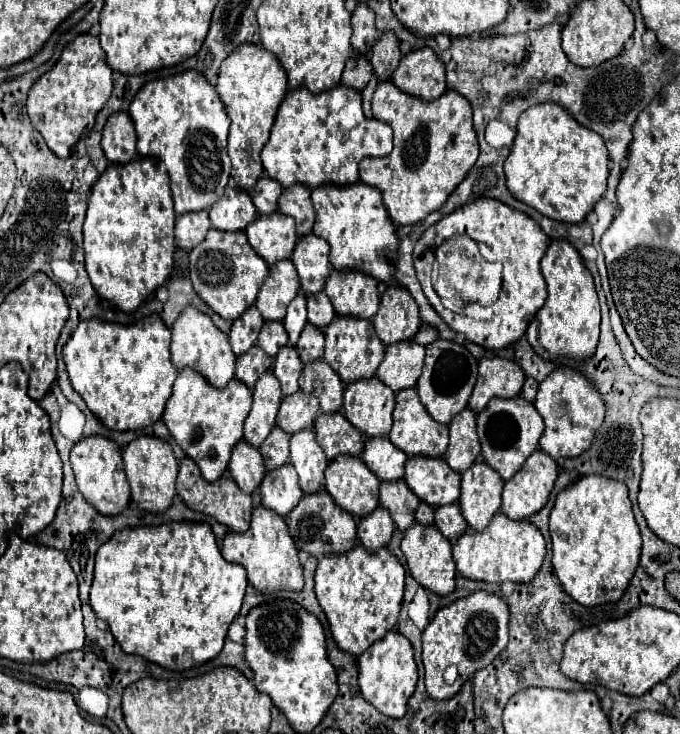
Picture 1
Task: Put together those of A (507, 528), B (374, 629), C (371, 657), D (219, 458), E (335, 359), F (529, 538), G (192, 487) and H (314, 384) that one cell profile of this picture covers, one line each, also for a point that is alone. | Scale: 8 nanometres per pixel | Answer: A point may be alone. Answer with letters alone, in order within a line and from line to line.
A F
B
C
D
E
G
H

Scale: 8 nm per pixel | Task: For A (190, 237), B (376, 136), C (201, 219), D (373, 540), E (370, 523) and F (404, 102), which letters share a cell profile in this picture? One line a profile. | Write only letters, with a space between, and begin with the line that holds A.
A C
B
D E
F

